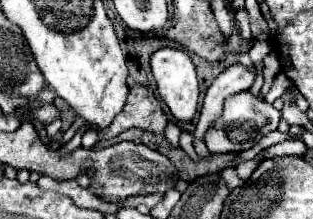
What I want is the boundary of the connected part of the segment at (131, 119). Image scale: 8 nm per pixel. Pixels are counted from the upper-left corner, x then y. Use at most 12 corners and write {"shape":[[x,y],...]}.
{"shape":[[144,86],[128,92],[124,110],[100,140],[126,128],[162,134],[168,116]]}

